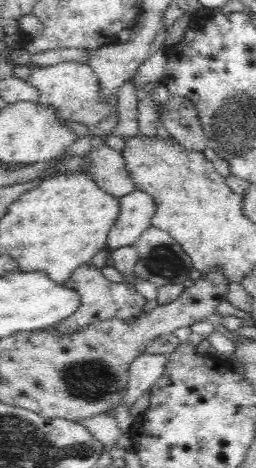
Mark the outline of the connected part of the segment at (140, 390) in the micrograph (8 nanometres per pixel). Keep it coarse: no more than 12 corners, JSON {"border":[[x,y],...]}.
{"border":[[143,353],[129,366],[119,405],[132,406],[163,376],[168,353]]}

